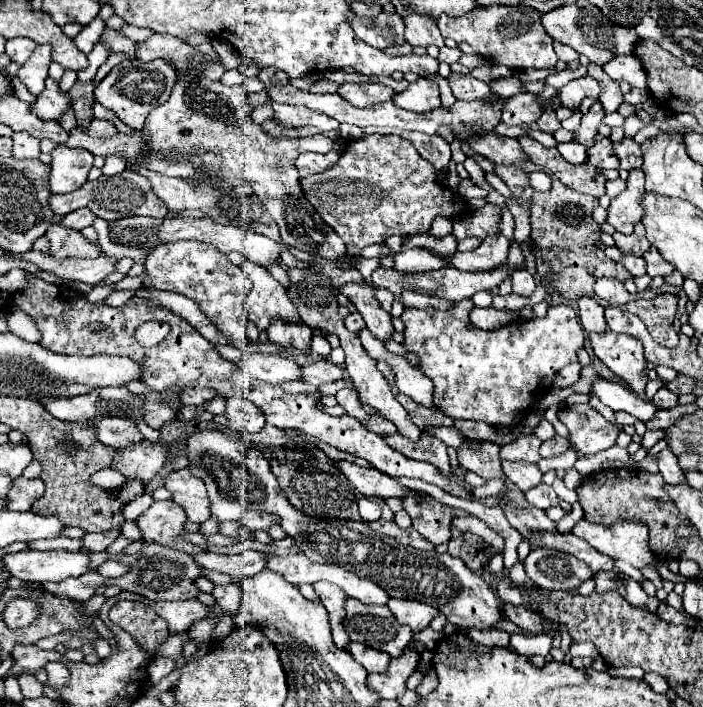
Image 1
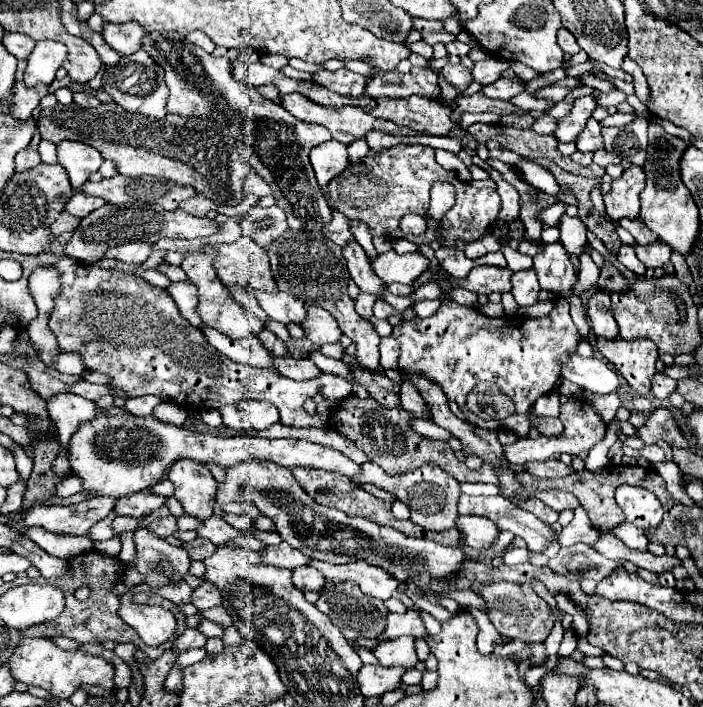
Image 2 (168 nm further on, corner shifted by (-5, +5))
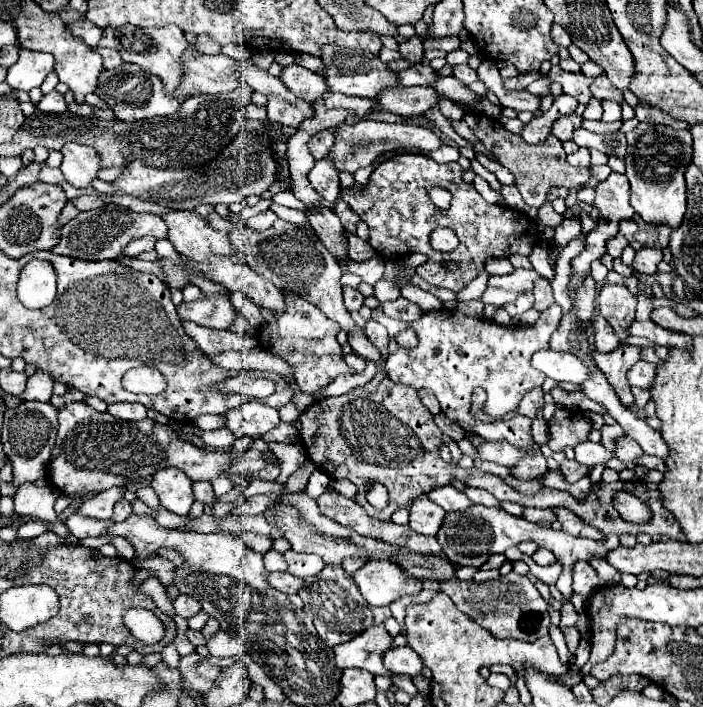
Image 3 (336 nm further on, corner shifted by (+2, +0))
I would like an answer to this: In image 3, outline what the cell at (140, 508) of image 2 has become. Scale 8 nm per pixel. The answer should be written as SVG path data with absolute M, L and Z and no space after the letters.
M109 488L101 494L87 496L75 512L91 518L111 518L113 502L117 502L117 498L123 498L123 488Z

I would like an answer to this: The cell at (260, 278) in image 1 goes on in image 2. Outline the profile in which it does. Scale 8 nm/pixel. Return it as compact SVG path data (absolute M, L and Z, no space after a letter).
M240 237L236 243L214 245L214 249L218 249L218 277L226 287L242 285L246 291L278 291L270 271L268 255L256 245L254 239Z

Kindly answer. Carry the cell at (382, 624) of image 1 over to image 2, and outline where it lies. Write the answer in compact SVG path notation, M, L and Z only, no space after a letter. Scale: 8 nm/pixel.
M328 581L328 585L324 587L324 593L316 601L316 607L322 613L326 613L336 627L340 627L342 635L348 641L356 641L360 637L378 639L380 633L384 631L386 619L388 619L386 605L380 599L372 599L372 597L360 593L360 589L356 589L356 585L352 585L352 583L332 583L332 581Z

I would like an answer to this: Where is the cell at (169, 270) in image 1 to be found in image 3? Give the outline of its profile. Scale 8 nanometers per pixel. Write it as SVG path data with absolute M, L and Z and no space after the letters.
M205 294L195 302L177 306L177 314L181 320L191 320L201 326L227 330L235 320L235 306L231 302L231 296Z

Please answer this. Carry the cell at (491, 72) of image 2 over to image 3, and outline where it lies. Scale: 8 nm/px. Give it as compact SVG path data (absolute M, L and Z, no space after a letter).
M461 64L461 66L453 66L453 70L451 70L451 76L455 76L459 82L463 82L463 84L471 84L471 82L475 82L477 80L477 74L475 74L475 70L471 70L467 64Z

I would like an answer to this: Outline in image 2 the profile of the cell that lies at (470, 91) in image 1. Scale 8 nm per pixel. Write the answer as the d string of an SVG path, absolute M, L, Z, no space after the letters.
M458 63L458 65L446 65L442 69L442 73L444 73L444 79L450 85L454 85L458 91L466 91L470 87L470 83L474 81L472 71L468 67L464 67L462 63Z

